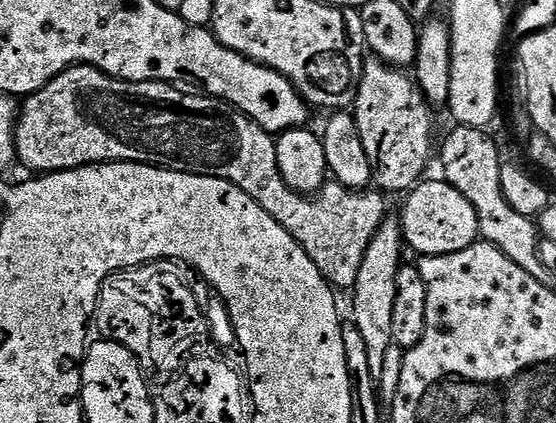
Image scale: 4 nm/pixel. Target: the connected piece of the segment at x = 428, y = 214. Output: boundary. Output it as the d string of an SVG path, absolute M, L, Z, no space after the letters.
M422 181L408 191L407 197L405 211L399 214L401 229L408 249L413 249L417 256L454 254L478 241L475 208L471 208L469 201L448 182Z

